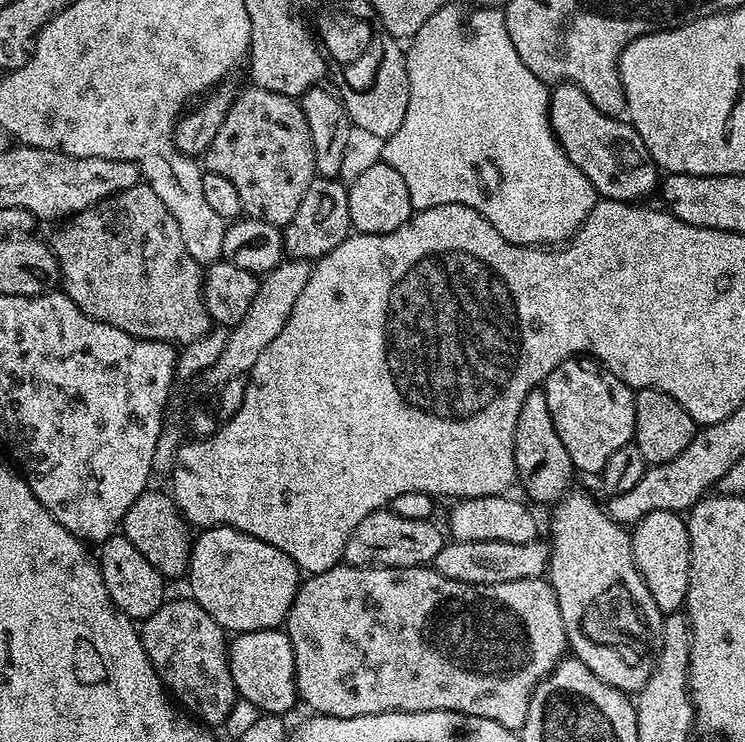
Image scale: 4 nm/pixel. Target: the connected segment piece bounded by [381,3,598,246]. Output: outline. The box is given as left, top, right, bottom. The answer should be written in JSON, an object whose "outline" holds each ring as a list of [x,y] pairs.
{"outline":[[[447,4],[437,8],[436,13],[425,20],[422,30],[418,30],[418,34],[407,45],[406,70],[410,78],[410,106],[406,106],[406,118],[399,130],[385,139],[381,161],[398,170],[398,174],[402,174],[402,182],[406,182],[406,190],[410,190],[413,209],[433,208],[443,204],[470,206],[478,210],[478,214],[482,214],[482,218],[486,218],[490,226],[494,226],[494,230],[498,230],[498,234],[502,234],[502,238],[510,242],[533,246],[559,246],[571,240],[582,226],[582,222],[586,222],[590,210],[594,210],[598,193],[594,190],[590,178],[586,178],[586,174],[582,174],[582,170],[578,170],[578,166],[570,162],[570,158],[560,146],[560,141],[552,132],[552,123],[548,117],[549,89],[545,81],[530,74],[526,62],[518,58],[518,50],[514,42],[510,42],[510,34],[506,30],[503,11],[499,8],[477,6],[473,12],[464,13],[458,5]]]}

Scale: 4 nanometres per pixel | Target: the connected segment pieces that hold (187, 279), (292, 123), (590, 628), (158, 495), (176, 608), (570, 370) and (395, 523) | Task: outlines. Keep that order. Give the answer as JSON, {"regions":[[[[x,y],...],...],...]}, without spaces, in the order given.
{"regions":[[[[147,182],[135,184],[130,186],[130,190],[122,190],[118,194],[98,201],[94,206],[65,219],[57,228],[60,229],[53,234],[52,240],[50,239],[50,247],[60,267],[62,291],[65,296],[71,298],[74,306],[78,306],[78,310],[82,310],[82,314],[86,314],[98,322],[106,322],[106,326],[126,330],[126,334],[136,336],[139,340],[157,340],[173,346],[183,346],[194,342],[205,336],[208,329],[213,327],[212,319],[208,316],[208,311],[204,305],[204,272],[202,266],[197,260],[190,258],[190,250],[186,250],[186,242],[182,242],[182,230],[178,230],[178,222],[174,218],[169,201],[165,197],[163,200]]],[[[248,86],[232,101],[226,122],[222,122],[218,134],[214,134],[214,142],[210,142],[204,151],[202,164],[207,171],[222,174],[222,178],[227,178],[238,189],[245,217],[277,226],[290,223],[294,214],[298,214],[298,205],[302,203],[306,190],[310,190],[310,182],[318,175],[314,162],[314,142],[310,142],[310,126],[306,126],[299,103],[293,97],[274,94],[274,90],[262,90],[255,86]]],[[[569,491],[564,499],[551,509],[551,512],[553,511],[552,540],[550,539],[550,555],[548,557],[546,576],[552,585],[554,594],[558,598],[558,610],[562,610],[562,624],[566,626],[568,647],[571,655],[575,659],[582,661],[591,672],[598,674],[598,678],[602,678],[602,682],[614,686],[619,692],[636,694],[639,693],[642,686],[646,686],[646,682],[650,678],[650,674],[660,657],[660,651],[662,650],[662,626],[664,625],[665,613],[660,612],[654,602],[654,598],[650,598],[650,590],[646,590],[646,582],[640,577],[640,572],[636,569],[636,563],[632,557],[632,537],[629,529],[612,519],[602,507],[602,504],[599,504],[594,497],[587,496],[584,492],[576,491]]],[[[154,488],[145,490],[124,515],[121,529],[122,534],[138,547],[138,552],[165,579],[183,577],[187,573],[193,537],[187,520],[181,515],[169,493],[158,492]]],[[[191,598],[165,599],[157,612],[142,621],[138,631],[154,670],[181,709],[187,710],[197,721],[208,726],[222,723],[231,714],[232,707],[238,704],[238,697],[234,678],[230,678],[229,641],[224,627],[214,622],[214,618],[210,618],[202,606],[198,606]]],[[[584,358],[563,360],[544,379],[542,387],[546,394],[546,406],[550,406],[550,418],[554,418],[554,430],[558,430],[558,438],[562,438],[566,454],[570,454],[573,469],[577,473],[599,474],[606,466],[606,458],[610,458],[618,446],[633,443],[636,435],[636,392],[603,367],[587,362],[592,363]]],[[[390,510],[366,514],[366,518],[354,526],[354,534],[350,534],[346,542],[343,563],[359,568],[422,568],[431,565],[438,550],[442,550],[446,543],[445,533],[440,533],[434,525],[432,520],[402,518]]]]}

